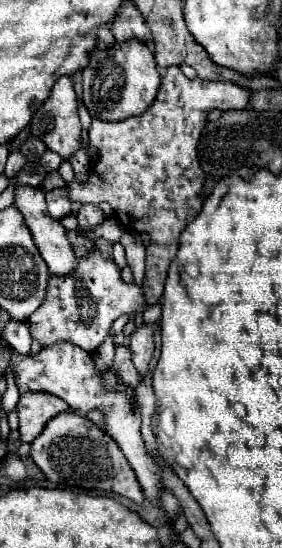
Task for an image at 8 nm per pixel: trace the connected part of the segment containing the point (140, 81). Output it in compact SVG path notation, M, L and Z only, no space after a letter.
M129 40L129 44L115 42L105 48L97 46L89 56L89 64L83 68L83 104L95 118L123 120L141 114L153 102L159 82L161 76L153 52L141 40Z

